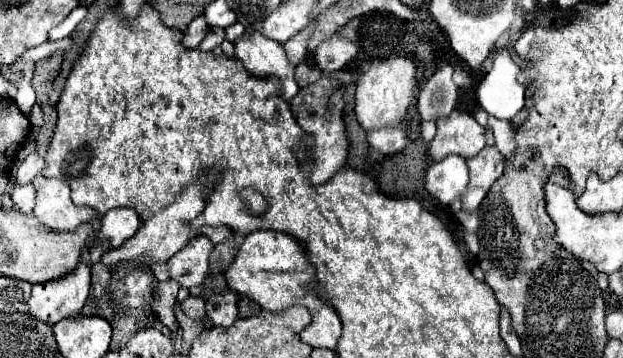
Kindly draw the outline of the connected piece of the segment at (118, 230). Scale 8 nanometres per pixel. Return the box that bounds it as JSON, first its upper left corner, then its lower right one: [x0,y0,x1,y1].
[98,209,142,247]

